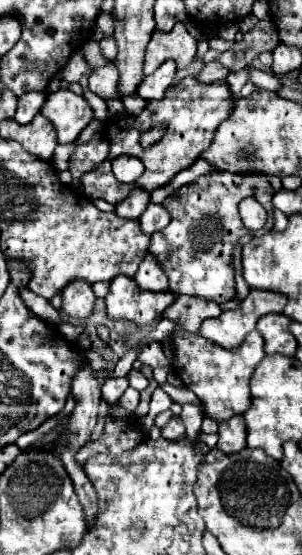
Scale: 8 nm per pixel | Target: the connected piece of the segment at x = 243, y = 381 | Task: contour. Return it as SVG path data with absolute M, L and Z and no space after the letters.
M258 330L250 332L250 336L246 336L238 348L234 348L234 352L218 348L218 344L206 340L204 336L198 336L198 332L178 332L178 336L174 336L174 348L174 372L198 396L198 400L204 402L202 410L206 418L222 422L244 414L250 408L250 378L254 368L264 358L264 340Z

